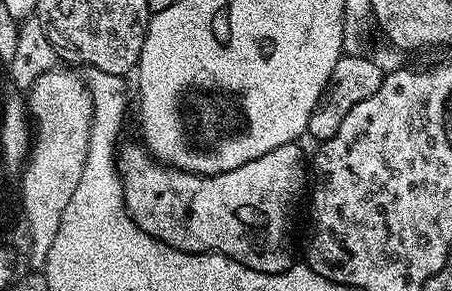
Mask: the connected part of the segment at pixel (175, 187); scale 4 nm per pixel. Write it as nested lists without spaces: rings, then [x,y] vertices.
[[[123,142],[116,156],[118,176],[122,179],[122,196],[132,222],[144,229],[156,241],[172,249],[187,251],[193,255],[223,255],[232,261],[240,261],[256,273],[284,273],[295,266],[296,259],[290,252],[290,230],[294,227],[294,202],[303,198],[308,183],[308,163],[302,160],[297,142],[280,145],[240,169],[232,169],[219,175],[193,175],[190,171],[178,171],[158,162],[141,142]]]

